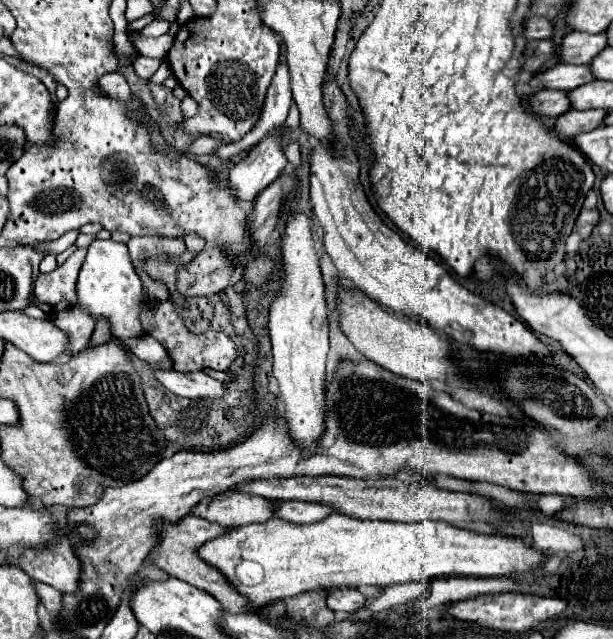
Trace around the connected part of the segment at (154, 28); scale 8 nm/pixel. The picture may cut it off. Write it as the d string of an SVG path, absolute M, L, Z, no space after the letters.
M152 21L152 23L148 23L142 31L140 31L140 35L142 37L160 37L160 35L164 35L164 33L168 33L168 27L170 27L170 23L168 21Z

